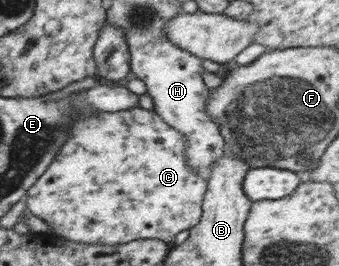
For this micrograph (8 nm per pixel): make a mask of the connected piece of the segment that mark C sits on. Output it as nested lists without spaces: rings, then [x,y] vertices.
[[[139,106],[126,111],[112,113],[94,113],[94,115],[78,115],[70,126],[68,143],[58,151],[58,155],[47,167],[46,171],[36,180],[36,183],[27,191],[25,202],[27,212],[44,221],[52,233],[61,238],[70,239],[71,242],[96,244],[96,245],[120,245],[139,239],[159,239],[171,244],[174,236],[180,231],[192,229],[200,223],[203,213],[203,199],[207,190],[207,180],[204,176],[195,174],[186,161],[184,151],[185,135],[170,127],[160,119],[155,111],[146,111]]]

